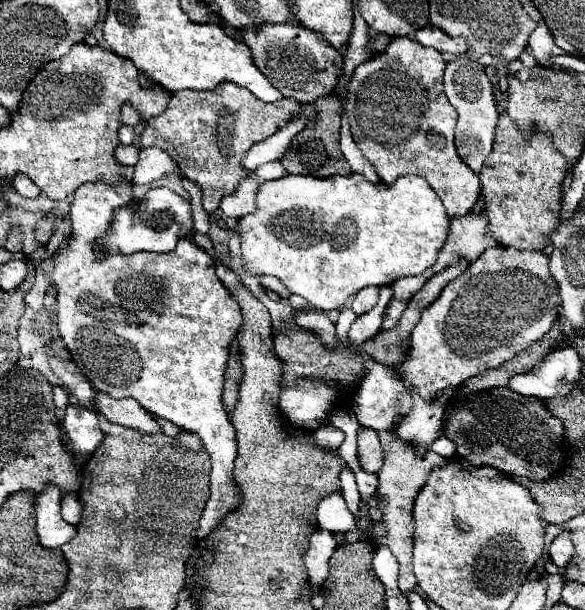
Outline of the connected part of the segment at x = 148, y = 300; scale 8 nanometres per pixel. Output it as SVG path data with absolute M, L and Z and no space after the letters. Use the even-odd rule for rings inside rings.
M85 183L75 191L71 205L73 239L55 257L41 261L43 271L51 277L57 289L57 327L67 349L73 355L77 367L85 377L115 399L133 397L149 413L173 421L177 427L197 433L203 439L205 449L211 457L211 497L201 513L197 537L203 539L215 529L221 517L239 505L239 493L233 483L233 461L237 457L235 427L231 425L229 413L222 401L223 373L229 355L229 345L241 327L241 309L231 293L219 283L215 275L213 257L207 255L199 245L189 239L181 239L169 253L133 253L133 255L109 255L97 259L93 255L93 241L99 237L95 225L105 225L105 199L113 199L113 189L125 189L131 185L101 185Z

